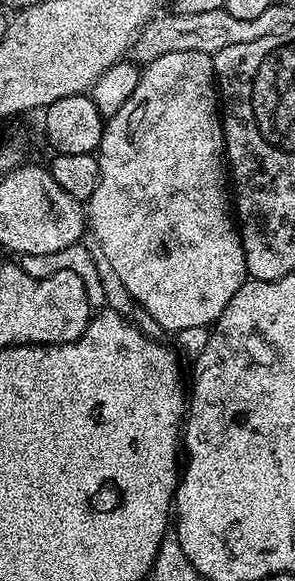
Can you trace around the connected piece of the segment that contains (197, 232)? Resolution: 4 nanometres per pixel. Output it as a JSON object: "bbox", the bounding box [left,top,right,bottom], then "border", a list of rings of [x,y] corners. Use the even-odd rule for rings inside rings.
{"bbox":[86,51,249,333],"border":[[[170,51],[162,59],[154,59],[143,66],[138,87],[134,95],[118,107],[114,116],[107,118],[104,134],[98,150],[100,158],[100,182],[94,187],[94,195],[86,202],[86,221],[90,233],[102,243],[103,253],[110,259],[114,272],[119,276],[126,291],[135,304],[145,309],[158,324],[172,333],[183,329],[200,329],[215,325],[216,320],[226,311],[226,303],[234,299],[234,291],[249,280],[244,254],[244,242],[240,240],[237,218],[234,216],[234,205],[230,200],[230,177],[226,172],[226,154],[224,152],[224,123],[221,110],[218,108],[218,86],[212,72],[212,58],[202,51]]]}

